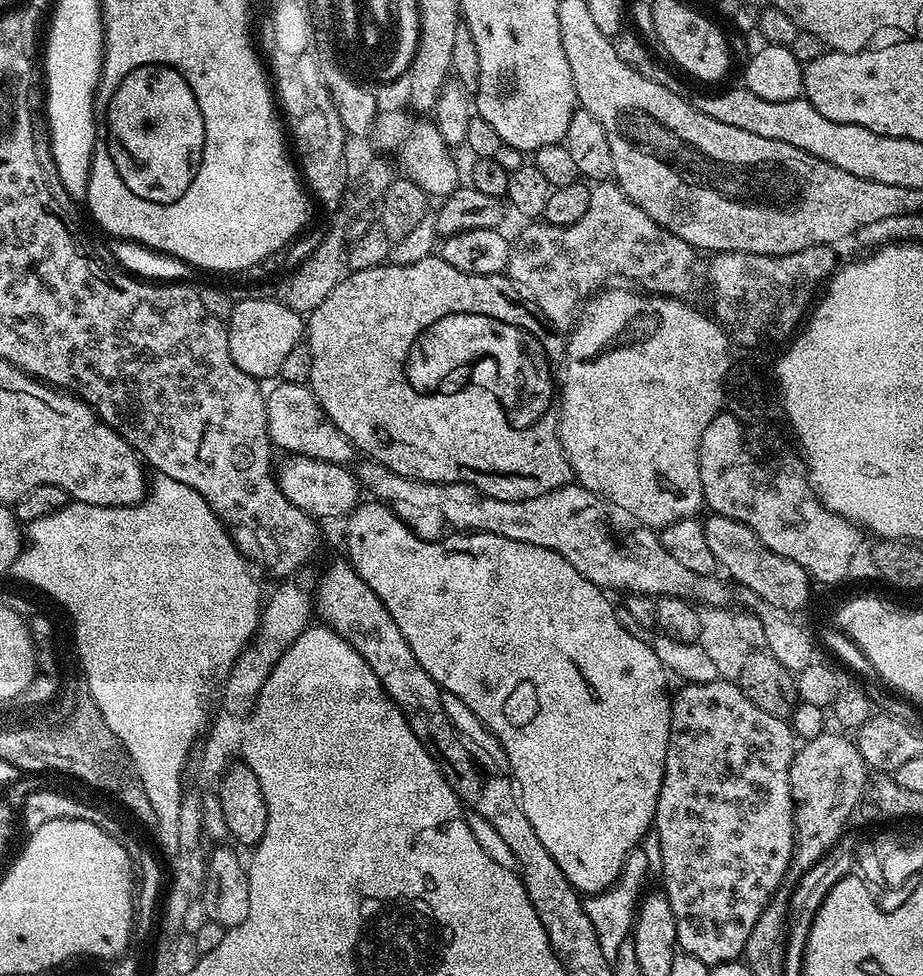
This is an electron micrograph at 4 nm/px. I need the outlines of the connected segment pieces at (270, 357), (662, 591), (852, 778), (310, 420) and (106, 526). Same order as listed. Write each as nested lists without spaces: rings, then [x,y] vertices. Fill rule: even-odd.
[[[252,296],[249,300],[237,299],[232,305],[226,327],[230,358],[234,358],[238,370],[254,377],[257,382],[265,382],[271,376],[279,377],[282,362],[290,355],[290,350],[294,350],[294,346],[301,343],[306,332],[301,313],[290,310],[290,306],[286,306],[283,299],[263,300],[260,296]]]
[[[364,458],[361,461],[354,468],[357,480],[424,540],[441,539],[453,530],[460,534],[485,532],[554,550],[554,554],[562,554],[562,558],[566,558],[578,574],[605,590],[625,588],[625,593],[641,592],[653,598],[695,598],[701,605],[721,609],[731,605],[728,604],[732,600],[731,590],[722,581],[716,580],[715,575],[699,576],[694,570],[686,570],[686,566],[681,566],[671,554],[666,554],[666,546],[662,546],[659,535],[653,529],[575,482],[546,494],[538,494],[538,498],[503,500],[488,496],[469,484],[411,480],[377,460]]]
[[[828,730],[822,739],[805,739],[797,747],[790,766],[790,790],[796,807],[793,864],[807,866],[818,862],[845,835],[840,824],[844,824],[844,816],[852,812],[852,804],[856,804],[856,796],[860,796],[860,784],[870,784],[870,769],[849,737],[847,740]]]
[[[277,383],[273,392],[267,393],[264,405],[266,406],[266,422],[268,423],[268,436],[277,449],[284,454],[318,458],[322,462],[342,464],[345,466],[353,463],[354,449],[352,440],[330,422],[330,418],[322,410],[316,400],[311,387],[303,384]]]
[[[157,475],[155,479],[156,481],[153,484],[151,481],[147,489],[146,498],[128,508],[107,508],[70,502],[64,508],[57,508],[56,512],[49,516],[33,520],[26,528],[26,547],[13,562],[10,572],[12,576],[16,575],[18,579],[25,580],[25,585],[44,584],[48,592],[56,592],[56,596],[60,596],[60,600],[64,600],[64,604],[68,604],[68,608],[76,612],[76,620],[80,620],[80,652],[84,652],[84,664],[88,664],[88,676],[92,676],[92,692],[96,692],[96,700],[100,700],[100,708],[104,708],[104,714],[112,712],[112,720],[120,720],[120,732],[128,736],[132,744],[136,744],[136,756],[138,760],[144,760],[144,778],[146,784],[152,784],[152,792],[160,794],[170,804],[170,812],[179,812],[180,801],[186,792],[186,789],[180,785],[184,780],[184,763],[188,760],[192,740],[199,741],[206,728],[204,704],[200,701],[200,696],[207,694],[212,680],[217,682],[224,680],[245,644],[255,635],[258,613],[262,608],[262,596],[260,598],[260,588],[256,585],[256,576],[251,572],[253,569],[249,561],[245,560],[244,555],[236,549],[228,529],[216,517],[214,510],[210,510],[202,494],[198,494],[182,482],[174,482],[174,478]],[[56,570],[58,570],[58,580],[48,580]],[[78,578],[82,584],[80,590],[76,586]]]

